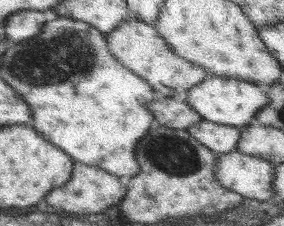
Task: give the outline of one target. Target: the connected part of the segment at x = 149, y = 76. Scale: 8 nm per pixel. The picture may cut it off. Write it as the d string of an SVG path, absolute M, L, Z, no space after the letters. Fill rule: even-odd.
M138 19L124 21L120 27L106 33L106 44L118 62L146 80L161 97L183 97L191 87L209 76L209 71L202 66L176 55L172 46L158 34L153 24L145 21Z

